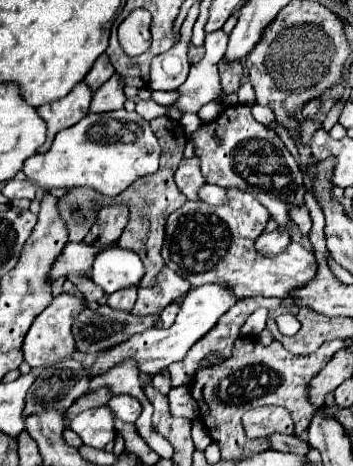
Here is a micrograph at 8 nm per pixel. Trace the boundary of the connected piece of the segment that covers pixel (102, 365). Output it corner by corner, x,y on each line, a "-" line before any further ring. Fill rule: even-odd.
205,284
201,288
193,288
181,302
181,310
173,322
171,328
149,328
133,338
129,338
123,344
117,344
113,348
109,348
107,352
103,352
91,366
89,376
99,376
109,372
111,368
119,366
125,360
135,360
137,362
137,370
149,376
155,376
157,372
161,372
163,368
167,368
169,364
183,360
185,354
189,352
189,348
201,340
215,324
217,320
235,304
235,296
233,292
229,292
229,288
225,286
217,286
217,284

